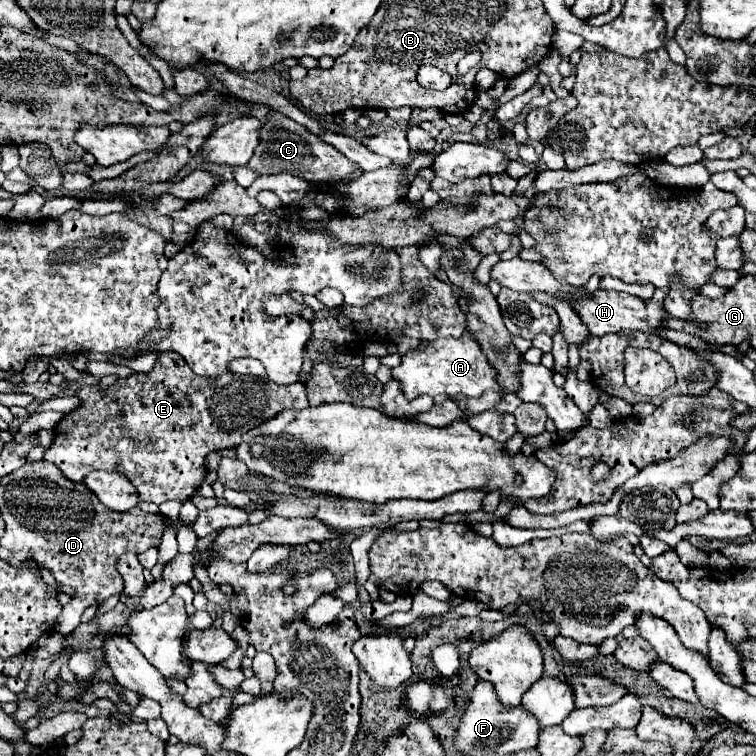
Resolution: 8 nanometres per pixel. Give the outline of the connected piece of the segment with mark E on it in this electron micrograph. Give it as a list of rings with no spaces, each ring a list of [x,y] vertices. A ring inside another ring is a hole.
[[[174,351],[162,353],[152,371],[134,373],[126,379],[118,379],[112,387],[106,389],[104,395],[98,391],[98,385],[84,385],[76,391],[76,395],[82,399],[82,405],[68,413],[54,427],[54,443],[44,453],[44,459],[54,463],[74,483],[80,483],[92,469],[118,471],[134,483],[140,501],[152,501],[156,505],[168,499],[176,499],[180,503],[190,499],[200,487],[200,481],[204,481],[206,477],[204,457],[210,451],[236,447],[242,433],[260,425],[262,421],[272,419],[284,409],[308,407],[306,387],[302,383],[278,385],[270,383],[270,379],[258,379],[238,373],[226,373],[208,381],[194,375],[190,367],[186,367],[186,361]],[[128,389],[136,389],[130,401]],[[184,389],[194,389],[194,397]]]

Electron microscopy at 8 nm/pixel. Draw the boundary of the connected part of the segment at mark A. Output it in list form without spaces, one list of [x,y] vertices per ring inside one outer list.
[[[434,339],[430,341],[430,347],[434,353],[420,351],[428,343],[422,343],[418,349],[408,351],[402,359],[400,367],[392,369],[392,377],[400,379],[402,391],[406,399],[416,399],[418,395],[446,395],[446,397],[478,397],[484,391],[500,391],[500,383],[496,379],[496,367],[492,367],[482,355],[482,349],[474,339]]]

